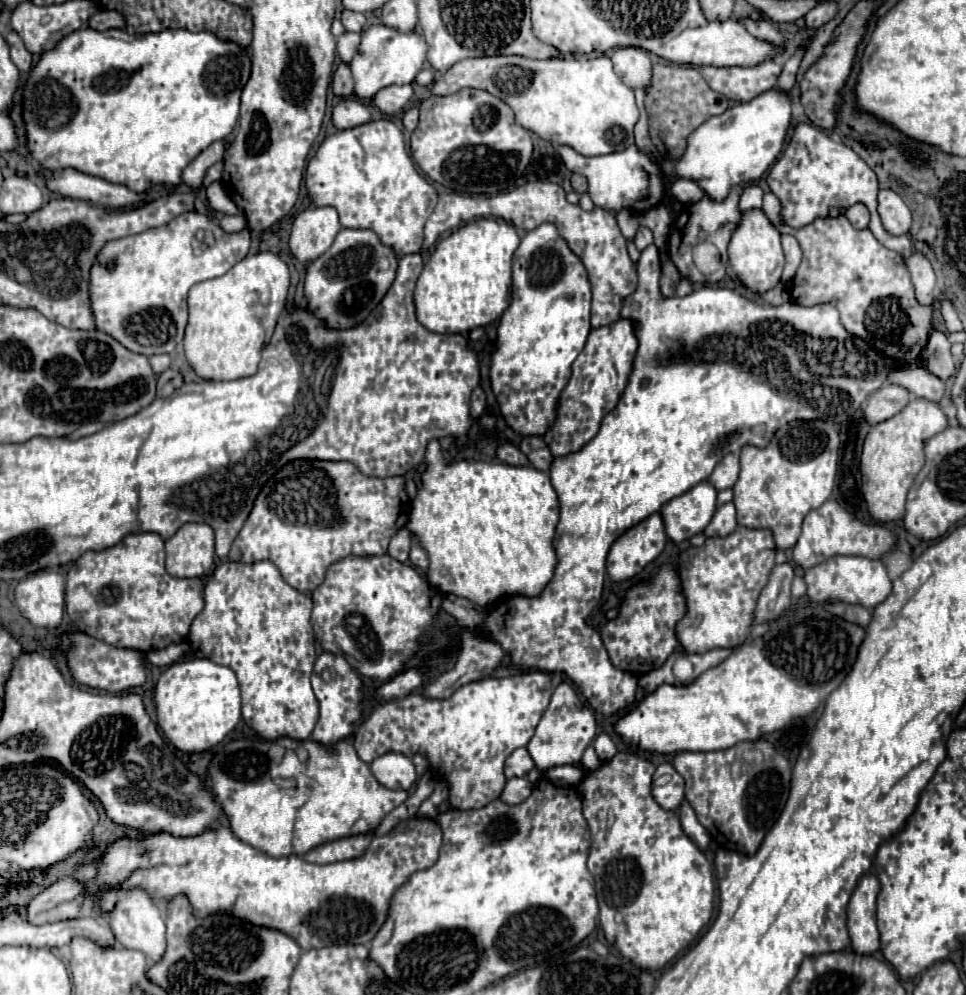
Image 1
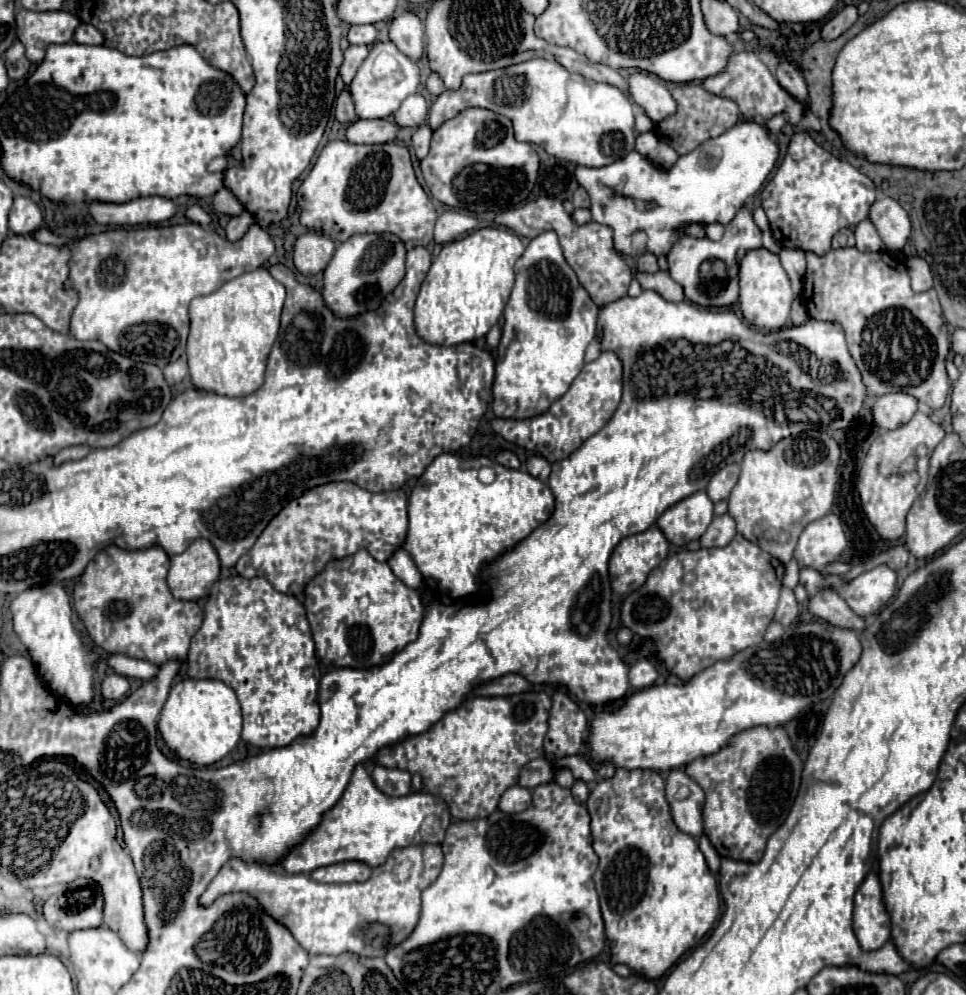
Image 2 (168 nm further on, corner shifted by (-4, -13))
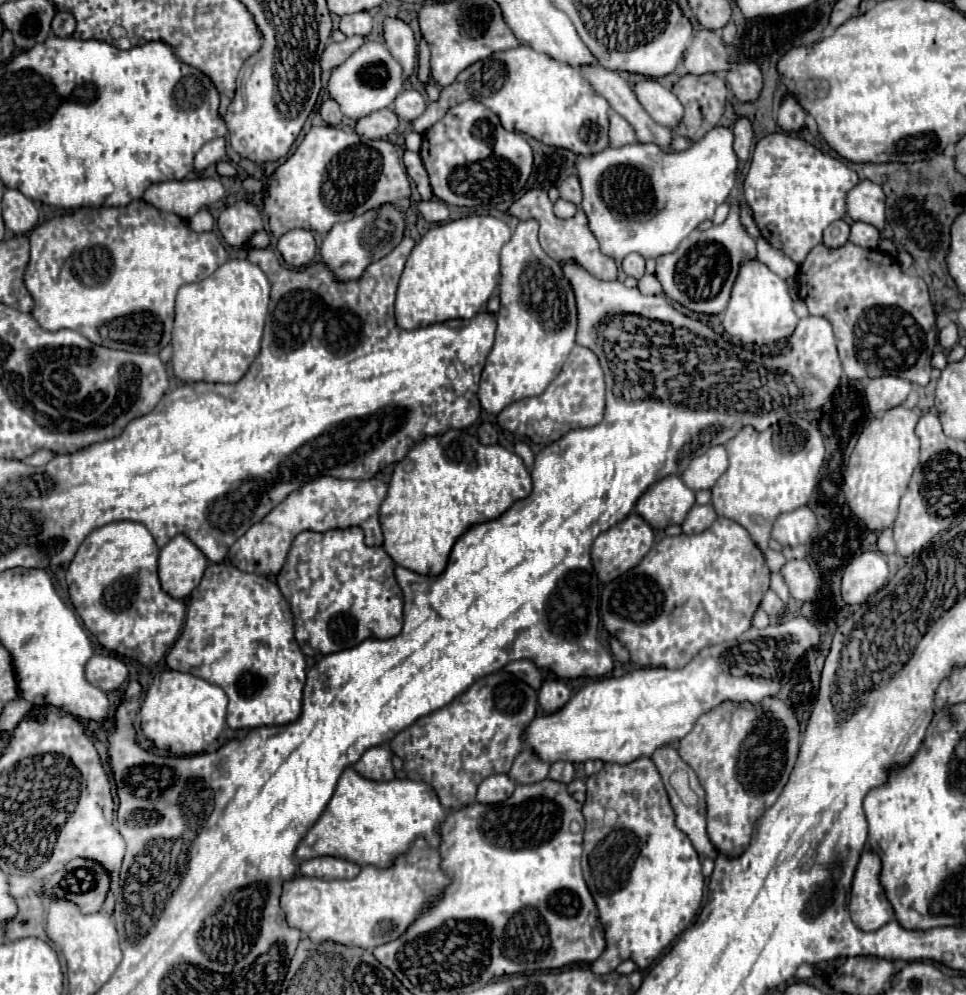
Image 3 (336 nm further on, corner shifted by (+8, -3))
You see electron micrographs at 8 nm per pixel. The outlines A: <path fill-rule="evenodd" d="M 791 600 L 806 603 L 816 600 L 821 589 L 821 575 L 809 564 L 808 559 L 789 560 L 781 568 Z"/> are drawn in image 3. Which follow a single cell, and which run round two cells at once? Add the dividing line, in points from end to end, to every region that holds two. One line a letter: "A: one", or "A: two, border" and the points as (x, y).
A: one

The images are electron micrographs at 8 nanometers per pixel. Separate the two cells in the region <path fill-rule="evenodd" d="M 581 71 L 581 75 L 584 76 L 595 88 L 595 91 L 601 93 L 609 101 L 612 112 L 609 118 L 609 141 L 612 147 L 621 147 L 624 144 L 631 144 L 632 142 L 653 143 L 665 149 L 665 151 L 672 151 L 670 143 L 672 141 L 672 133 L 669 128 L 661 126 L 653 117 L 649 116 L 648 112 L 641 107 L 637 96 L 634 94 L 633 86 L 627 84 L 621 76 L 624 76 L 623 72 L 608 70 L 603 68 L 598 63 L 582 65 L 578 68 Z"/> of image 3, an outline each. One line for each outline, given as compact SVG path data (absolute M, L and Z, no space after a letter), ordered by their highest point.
M598 63L582 65L578 69L581 71L581 75L595 88L595 91L601 93L601 96L604 96L604 98L609 101L612 111L623 116L623 118L631 124L633 130L635 130L637 134L638 142L657 144L657 146L661 147L661 149L665 149L665 151L673 150L670 147L670 143L674 136L672 136L670 129L661 126L656 120L653 120L653 117L649 116L648 112L641 107L637 96L634 94L631 82L627 84L627 82L621 78L621 76L624 76L623 72L608 70Z
M612 111L609 118L609 141L612 147L621 147L637 141L637 134L631 124L616 112Z

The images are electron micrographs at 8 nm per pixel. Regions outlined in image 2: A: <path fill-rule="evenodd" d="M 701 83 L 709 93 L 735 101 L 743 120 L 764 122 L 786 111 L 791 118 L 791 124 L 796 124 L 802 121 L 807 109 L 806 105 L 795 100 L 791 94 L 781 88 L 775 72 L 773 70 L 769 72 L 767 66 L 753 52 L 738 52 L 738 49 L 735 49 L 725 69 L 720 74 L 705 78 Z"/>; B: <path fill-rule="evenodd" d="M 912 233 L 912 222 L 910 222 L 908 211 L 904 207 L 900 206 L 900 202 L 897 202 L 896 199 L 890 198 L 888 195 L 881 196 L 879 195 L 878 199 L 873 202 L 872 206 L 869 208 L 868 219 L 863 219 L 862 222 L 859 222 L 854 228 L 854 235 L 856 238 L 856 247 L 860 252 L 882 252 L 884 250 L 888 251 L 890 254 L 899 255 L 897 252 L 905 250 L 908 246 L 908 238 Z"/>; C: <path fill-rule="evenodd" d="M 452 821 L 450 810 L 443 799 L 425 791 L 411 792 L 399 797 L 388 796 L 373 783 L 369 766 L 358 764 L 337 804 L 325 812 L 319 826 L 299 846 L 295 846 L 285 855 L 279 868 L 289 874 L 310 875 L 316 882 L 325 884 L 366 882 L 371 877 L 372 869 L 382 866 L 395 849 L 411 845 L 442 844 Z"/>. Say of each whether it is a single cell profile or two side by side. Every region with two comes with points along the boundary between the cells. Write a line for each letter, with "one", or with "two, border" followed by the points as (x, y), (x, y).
A: one
B: two, border (869, 219), (877, 234), (885, 249)
C: two, border (371, 869), (362, 861), (347, 860), (316, 867), (310, 874)

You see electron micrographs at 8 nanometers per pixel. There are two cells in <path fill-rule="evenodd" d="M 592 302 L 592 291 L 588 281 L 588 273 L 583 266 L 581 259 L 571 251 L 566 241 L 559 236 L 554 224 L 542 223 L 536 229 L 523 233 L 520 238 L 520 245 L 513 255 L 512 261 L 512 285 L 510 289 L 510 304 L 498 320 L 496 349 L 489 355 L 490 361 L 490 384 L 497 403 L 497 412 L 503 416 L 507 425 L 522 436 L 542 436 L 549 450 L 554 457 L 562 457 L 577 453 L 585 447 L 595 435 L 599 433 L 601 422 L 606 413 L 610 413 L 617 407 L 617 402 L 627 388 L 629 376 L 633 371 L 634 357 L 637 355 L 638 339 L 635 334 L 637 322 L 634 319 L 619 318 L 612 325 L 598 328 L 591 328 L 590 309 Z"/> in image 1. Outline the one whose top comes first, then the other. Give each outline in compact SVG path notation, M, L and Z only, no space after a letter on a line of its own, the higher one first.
M542 223L536 229L523 233L520 238L520 245L513 255L512 261L512 285L510 289L510 304L505 312L501 314L498 320L496 349L489 355L490 361L490 384L494 394L494 400L497 403L497 412L503 416L507 425L513 430L520 433L522 436L544 436L550 427L553 426L554 418L557 418L558 398L561 396L562 390L565 389L566 382L569 381L572 374L572 365L577 359L581 350L585 347L587 337L591 332L590 324L590 309L592 302L592 291L588 281L588 273L583 266L581 259L571 251L566 241L559 236L554 224Z
M619 318L612 325L592 328L585 347L572 365L572 374L558 398L557 418L542 438L554 457L577 453L599 433L606 413L617 407L627 388L637 355L634 319Z

